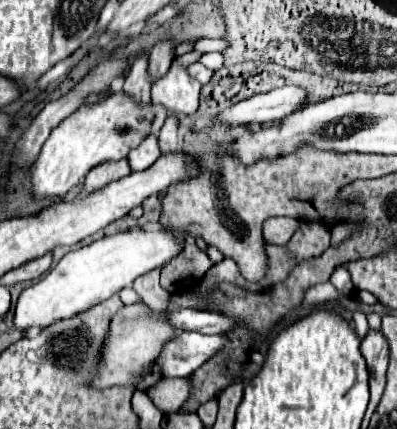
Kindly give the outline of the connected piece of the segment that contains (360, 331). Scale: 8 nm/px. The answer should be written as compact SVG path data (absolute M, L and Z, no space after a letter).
M356 311L352 317L354 317L354 331L356 331L358 339L364 339L364 337L368 335L368 323L366 323L366 315L364 315L364 313L360 313L360 311Z

